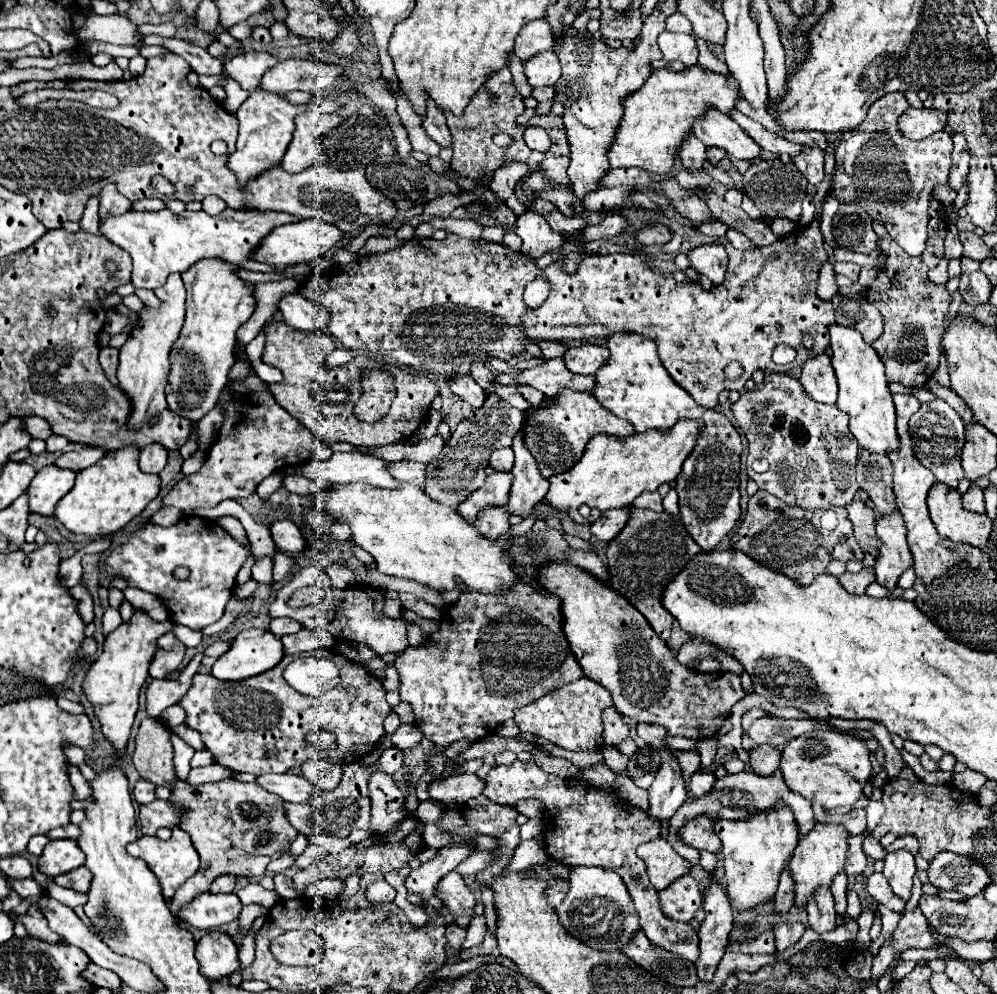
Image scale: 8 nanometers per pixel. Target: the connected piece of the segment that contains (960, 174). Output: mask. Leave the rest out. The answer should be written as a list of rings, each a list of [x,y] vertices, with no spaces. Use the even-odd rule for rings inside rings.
[[[953,134],[953,164],[951,164],[951,176],[947,186],[951,190],[961,190],[965,178],[967,178],[967,168],[969,168],[969,154],[967,154],[967,142],[965,136],[961,134]]]

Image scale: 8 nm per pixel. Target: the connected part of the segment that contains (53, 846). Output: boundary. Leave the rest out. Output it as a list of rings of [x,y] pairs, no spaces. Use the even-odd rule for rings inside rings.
[[[53,840],[39,856],[39,870],[51,878],[83,866],[83,852],[75,840]]]

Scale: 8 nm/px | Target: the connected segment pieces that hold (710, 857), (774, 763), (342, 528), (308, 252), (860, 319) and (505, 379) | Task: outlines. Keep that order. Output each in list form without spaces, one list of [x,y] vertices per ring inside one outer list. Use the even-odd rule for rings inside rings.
[[[701,852],[701,868],[705,870],[705,872],[717,872],[717,868],[719,868],[719,856],[717,854],[711,854],[711,852]]]
[[[759,744],[751,750],[751,768],[761,776],[771,776],[779,768],[781,750],[771,744]]]
[[[333,524],[333,526],[329,528],[329,534],[327,534],[327,536],[333,538],[335,542],[345,542],[345,540],[349,540],[351,530],[349,530],[347,524]]]
[[[299,220],[299,222],[291,222],[279,228],[273,228],[269,232],[269,236],[259,244],[259,250],[255,252],[255,260],[257,262],[265,262],[269,266],[293,266],[299,262],[309,262],[321,254],[325,254],[327,250],[331,250],[339,240],[343,238],[343,232],[323,220]]]
[[[833,296],[837,324],[855,328],[861,332],[867,344],[875,342],[883,334],[883,316],[879,310],[865,300],[865,296]]]
[[[553,358],[547,360],[541,366],[523,370],[521,374],[497,374],[493,378],[495,384],[503,384],[503,386],[517,386],[517,384],[527,384],[537,388],[539,392],[543,392],[547,398],[557,396],[563,388],[569,390],[585,390],[591,392],[595,388],[595,380],[593,376],[579,376],[579,374],[571,374],[561,358]]]

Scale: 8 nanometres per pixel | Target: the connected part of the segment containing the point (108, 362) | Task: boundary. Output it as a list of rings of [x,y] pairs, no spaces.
[[[103,346],[101,348],[101,354],[99,354],[99,362],[107,374],[107,378],[117,384],[115,380],[115,372],[117,372],[117,364],[119,364],[119,350],[117,348],[111,348],[111,346]]]

